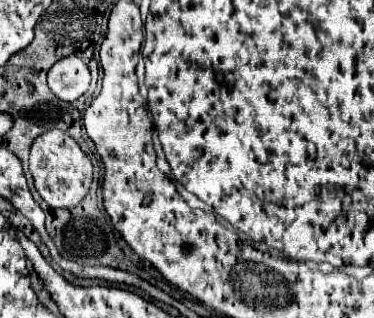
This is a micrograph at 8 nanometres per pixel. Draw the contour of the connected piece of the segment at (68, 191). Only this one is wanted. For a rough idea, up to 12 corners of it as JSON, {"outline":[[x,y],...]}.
{"outline":[[67,132],[33,140],[29,170],[51,208],[77,206],[91,160]]}

